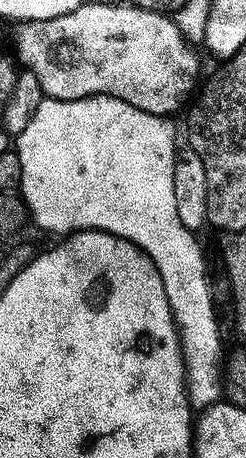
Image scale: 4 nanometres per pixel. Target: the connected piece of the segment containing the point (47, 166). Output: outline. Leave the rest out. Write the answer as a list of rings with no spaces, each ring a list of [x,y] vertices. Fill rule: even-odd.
[[[95,98],[93,100],[87,100],[85,102],[55,102],[53,100],[43,100],[40,104],[40,108],[36,112],[36,116],[32,116],[32,124],[28,124],[28,128],[24,128],[24,132],[20,135],[17,135],[16,138],[16,153],[20,156],[20,164],[24,168],[24,176],[22,177],[22,189],[20,191],[21,197],[24,199],[27,207],[29,217],[32,219],[33,225],[34,222],[39,226],[42,230],[47,230],[50,234],[62,234],[61,236],[73,236],[83,230],[99,230],[100,232],[104,232],[105,234],[118,234],[120,228],[118,225],[122,222],[122,181],[125,180],[126,177],[130,174],[130,231],[128,231],[128,237],[132,245],[138,247],[139,250],[142,251],[143,254],[148,255],[154,261],[154,266],[160,272],[160,276],[164,280],[164,288],[168,292],[168,300],[170,301],[170,307],[172,308],[172,312],[174,313],[174,323],[178,326],[178,333],[182,336],[182,355],[186,360],[186,379],[188,381],[188,389],[190,392],[190,405],[193,407],[195,411],[205,412],[211,410],[213,406],[219,405],[223,401],[224,398],[224,350],[222,354],[222,326],[218,323],[218,310],[214,307],[214,290],[210,287],[210,274],[206,271],[206,258],[202,255],[202,246],[197,242],[195,231],[189,230],[188,228],[184,228],[184,224],[180,224],[180,212],[176,208],[176,176],[174,173],[176,172],[176,164],[178,163],[178,155],[180,153],[180,145],[178,146],[178,134],[180,138],[180,130],[173,126],[173,121],[170,118],[161,118],[160,116],[152,116],[148,112],[144,112],[140,108],[132,108],[132,104],[128,104],[124,100],[120,100],[119,98]],[[130,130],[130,158],[126,155],[126,133]]]

